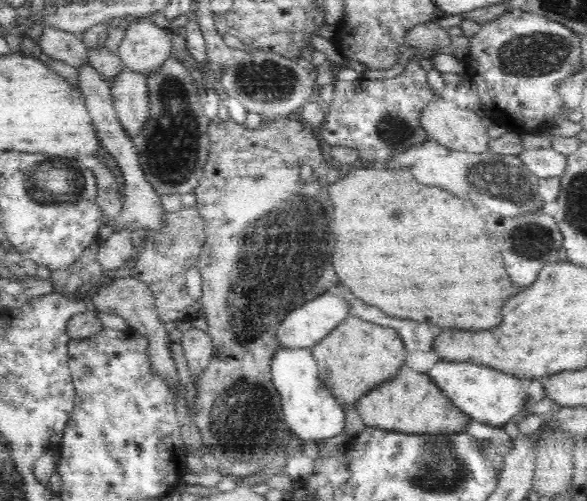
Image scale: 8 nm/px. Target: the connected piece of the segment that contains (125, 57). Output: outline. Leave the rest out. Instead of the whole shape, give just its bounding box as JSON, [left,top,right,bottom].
[117,16,170,76]

